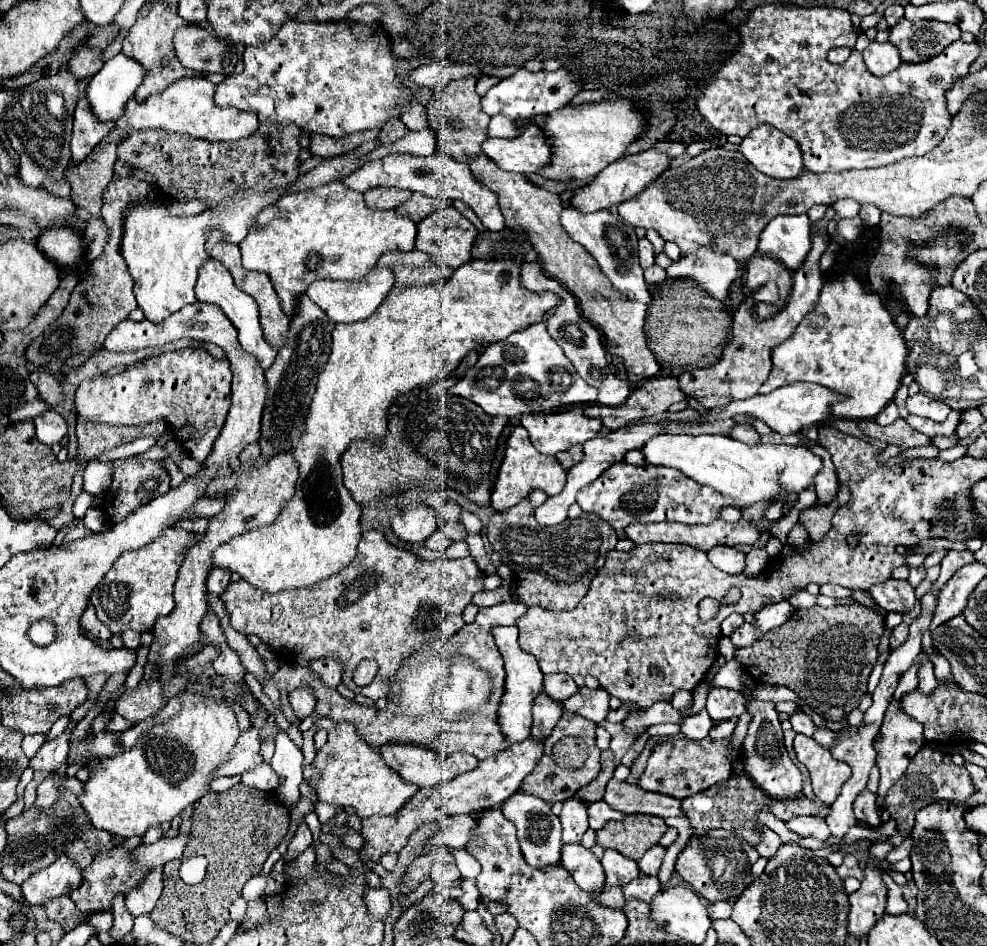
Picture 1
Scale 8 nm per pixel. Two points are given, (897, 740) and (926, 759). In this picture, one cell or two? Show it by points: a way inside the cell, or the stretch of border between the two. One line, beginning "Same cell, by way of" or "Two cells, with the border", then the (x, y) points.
Two cells, with the border (880, 806), (889, 788), (900, 778), (900, 775), (904, 774), (915, 754), (918, 754), (919, 750), (924, 748)

